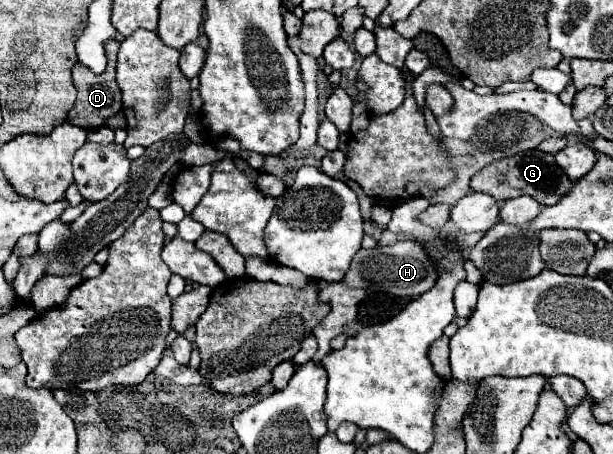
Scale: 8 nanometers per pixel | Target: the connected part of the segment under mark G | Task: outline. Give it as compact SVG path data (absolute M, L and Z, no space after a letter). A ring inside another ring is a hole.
M539 149L525 151L525 153L519 153L517 157L505 157L495 163L489 163L481 171L477 171L471 179L473 191L489 193L497 201L505 201L505 199L519 197L519 195L529 195L543 205L555 205L563 195L567 195L567 191L571 191L571 187L573 187L573 181L567 179L567 175L559 169L553 155L543 153Z

